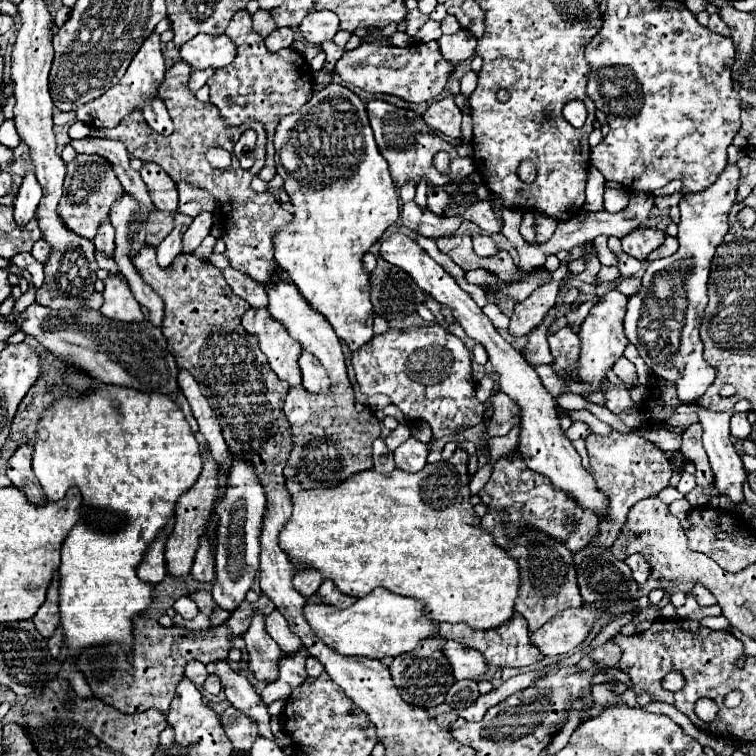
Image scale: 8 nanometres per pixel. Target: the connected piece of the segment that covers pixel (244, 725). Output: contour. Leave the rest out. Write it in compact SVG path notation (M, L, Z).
M227 707L225 713L221 715L221 725L227 733L227 737L231 739L233 747L235 747L235 753L247 753L257 737L257 723L243 715L241 711L237 711L235 707Z

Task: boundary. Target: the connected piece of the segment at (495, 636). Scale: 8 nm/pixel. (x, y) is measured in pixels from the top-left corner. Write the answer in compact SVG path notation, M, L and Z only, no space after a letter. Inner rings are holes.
M515 615L509 623L495 627L495 629L487 629L487 631L475 631L471 627L467 627L465 623L459 625L449 625L449 623L441 623L439 625L439 635L441 637L453 637L459 643L463 643L465 647L477 649L479 653L483 653L483 657L487 659L487 665L495 665L495 667L533 667L539 665L543 661L543 655L537 647L533 647L529 643L529 631L527 631L527 621L523 619L523 615Z

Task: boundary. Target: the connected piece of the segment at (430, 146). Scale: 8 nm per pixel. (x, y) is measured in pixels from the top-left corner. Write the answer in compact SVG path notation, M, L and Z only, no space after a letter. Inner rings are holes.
M381 99L369 101L367 103L367 113L369 113L369 121L371 121L371 127L373 127L379 151L385 157L385 161L389 163L389 171L391 171L393 183L397 187L403 187L405 183L419 183L419 181L425 179L427 187L437 189L437 187L443 187L451 181L465 179L467 175L471 175L471 171L475 171L473 159L471 157L461 159L457 155L457 149L447 139L435 135L435 131L431 131L427 127L427 123L423 123L423 115L419 115L411 109L395 107L393 103L387 103L387 101L381 101ZM437 151L447 151L451 155L451 167L449 167L447 175L437 173L433 169L433 155Z

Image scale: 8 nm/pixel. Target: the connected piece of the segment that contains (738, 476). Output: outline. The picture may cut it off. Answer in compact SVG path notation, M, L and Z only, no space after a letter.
M733 409L728 413L711 413L699 411L699 421L703 425L703 447L713 467L715 487L719 495L729 497L733 503L743 503L743 485L747 469L741 461L741 455L733 449L730 433L730 418Z

